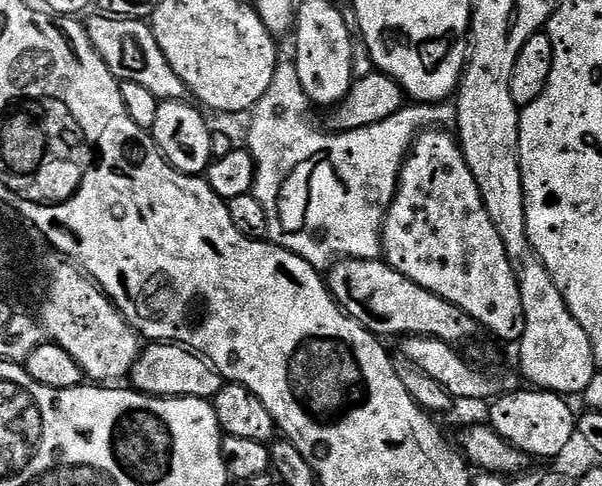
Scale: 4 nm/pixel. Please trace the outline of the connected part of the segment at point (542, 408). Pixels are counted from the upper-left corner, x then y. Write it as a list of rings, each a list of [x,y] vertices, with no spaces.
[[[520,388],[513,394],[500,394],[490,403],[489,425],[505,441],[523,454],[535,458],[555,458],[577,434],[577,414],[571,411],[566,397],[538,388]]]

